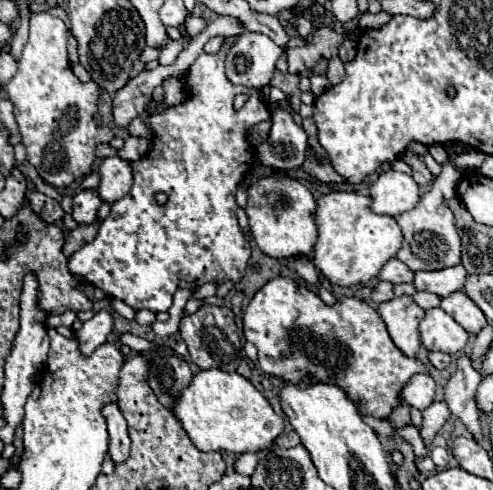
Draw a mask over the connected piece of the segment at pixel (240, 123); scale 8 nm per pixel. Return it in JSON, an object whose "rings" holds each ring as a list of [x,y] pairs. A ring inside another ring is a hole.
{"rings":[[[225,38],[217,54],[203,52],[191,64],[185,76],[187,98],[181,104],[167,108],[167,112],[145,116],[145,124],[151,132],[149,152],[137,162],[131,162],[133,186],[129,194],[111,204],[111,214],[101,222],[95,240],[85,244],[69,260],[69,270],[73,274],[79,274],[85,282],[101,288],[105,294],[123,300],[133,310],[145,308],[155,314],[167,312],[173,302],[173,294],[179,288],[193,288],[197,284],[203,286],[207,282],[215,282],[219,286],[225,280],[239,282],[245,274],[251,246],[243,238],[237,224],[235,192],[247,168],[255,160],[253,146],[247,140],[247,130],[253,124],[271,118],[271,110],[267,114],[267,104],[263,102],[259,90],[233,86],[227,80],[225,54],[233,46],[233,42],[235,38]],[[241,92],[249,94],[251,98],[241,110],[235,110],[233,98]],[[157,192],[167,194],[165,204],[159,204],[155,200]]]}

